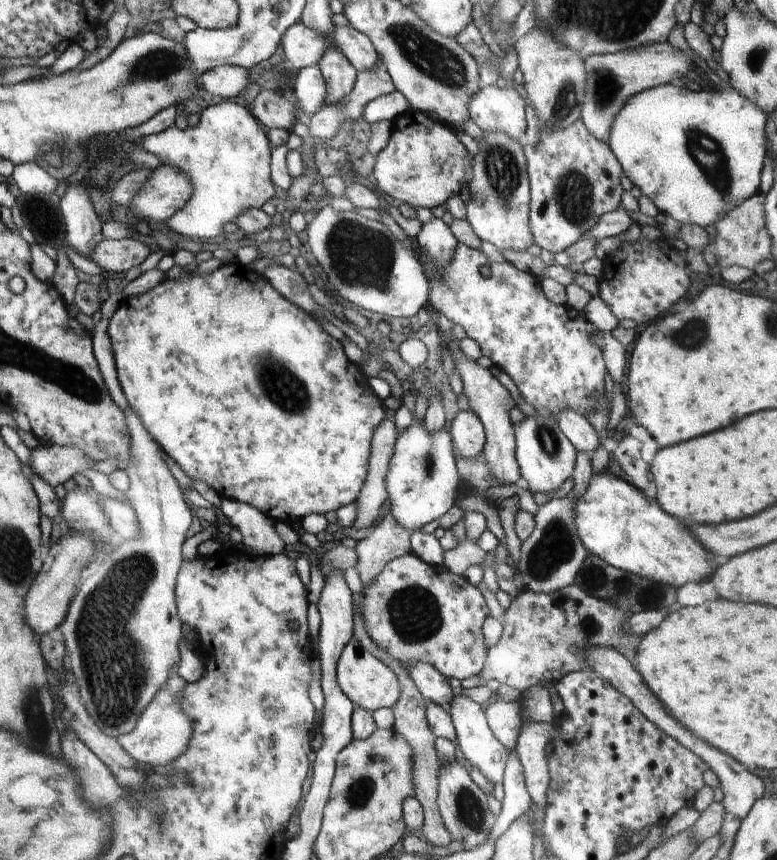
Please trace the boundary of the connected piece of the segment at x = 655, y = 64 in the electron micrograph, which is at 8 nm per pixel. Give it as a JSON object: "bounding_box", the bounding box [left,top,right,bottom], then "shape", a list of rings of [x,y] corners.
{"bounding_box":[580,42,692,142],"shape":[[[656,42],[650,46],[628,49],[617,53],[589,55],[584,57],[586,66],[586,88],[580,119],[588,132],[608,142],[610,128],[618,112],[624,108],[630,96],[658,85],[668,84],[674,78],[683,78],[692,67],[691,57],[667,42]]]}

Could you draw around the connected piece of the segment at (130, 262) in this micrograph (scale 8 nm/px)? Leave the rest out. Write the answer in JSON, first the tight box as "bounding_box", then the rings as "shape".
{"bounding_box":[90,239,150,273],"shape":[[[104,239],[102,244],[94,246],[90,259],[103,271],[125,273],[134,266],[140,266],[150,253],[148,246],[135,239]]]}

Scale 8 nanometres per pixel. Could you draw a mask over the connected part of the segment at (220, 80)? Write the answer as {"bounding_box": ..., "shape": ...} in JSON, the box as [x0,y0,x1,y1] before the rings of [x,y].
{"bounding_box":[202,64,251,98],"shape":[[[224,64],[203,72],[202,88],[219,98],[234,98],[251,83],[249,70],[234,64]]]}

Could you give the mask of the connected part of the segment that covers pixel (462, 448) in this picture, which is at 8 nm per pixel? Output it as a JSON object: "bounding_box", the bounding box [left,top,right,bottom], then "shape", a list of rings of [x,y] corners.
{"bounding_box":[450,410,485,458],"shape":[[[460,410],[452,420],[450,428],[453,445],[464,458],[476,458],[485,445],[485,430],[483,424],[471,410]]]}

